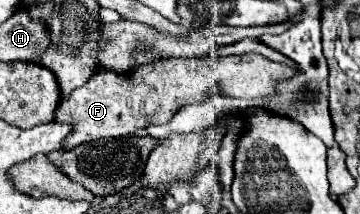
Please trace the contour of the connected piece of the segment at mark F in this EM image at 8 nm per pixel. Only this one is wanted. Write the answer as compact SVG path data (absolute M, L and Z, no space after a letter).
M244 53L244 55L230 55L230 57L200 57L200 59L162 59L154 65L148 65L142 69L142 73L128 73L126 77L116 73L94 73L86 85L74 89L68 97L62 99L54 113L54 121L72 125L72 131L62 141L62 149L72 149L84 141L96 141L96 139L108 139L108 137L124 137L132 135L138 129L144 129L148 125L164 125L168 123L184 105L200 103L206 95L212 95L212 89L218 85L222 87L224 95L228 97L242 97L242 99L254 99L254 97L270 97L276 95L276 85L282 81L288 81L296 75L296 69L274 63L258 53Z

